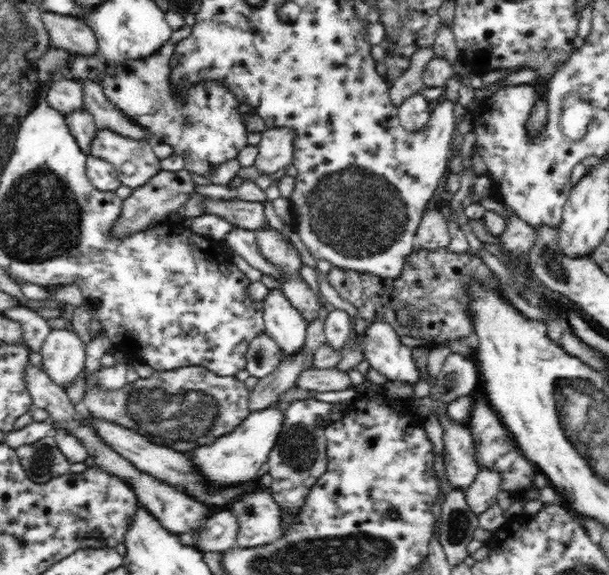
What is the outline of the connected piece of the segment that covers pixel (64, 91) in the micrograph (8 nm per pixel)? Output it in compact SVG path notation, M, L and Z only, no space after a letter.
M56 77L51 88L47 90L46 100L51 107L65 116L77 109L85 108L83 103L83 89L77 80L67 80Z

